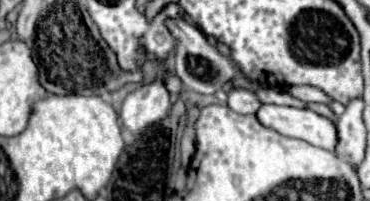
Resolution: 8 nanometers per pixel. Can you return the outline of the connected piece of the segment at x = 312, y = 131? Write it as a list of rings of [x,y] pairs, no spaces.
[[[261,105],[257,117],[263,125],[287,135],[305,139],[311,145],[323,147],[327,151],[335,151],[337,147],[337,125],[311,111],[297,107],[281,107],[281,105]]]

